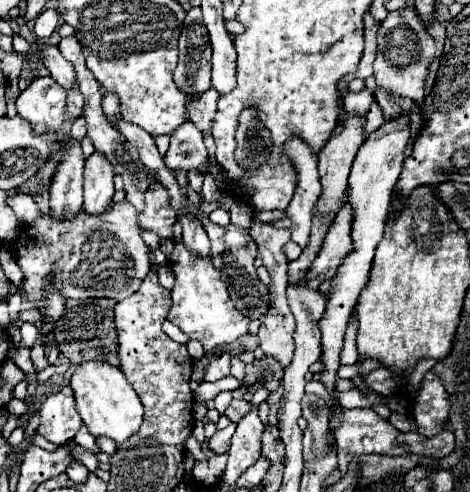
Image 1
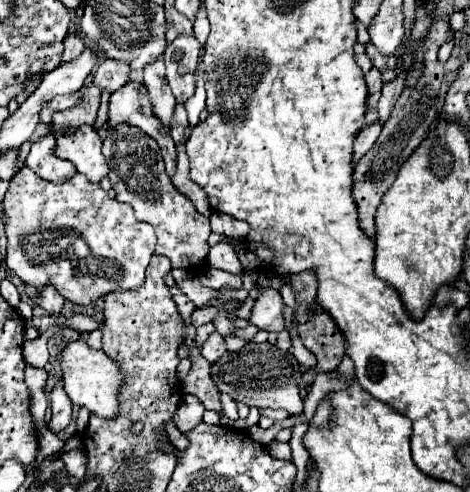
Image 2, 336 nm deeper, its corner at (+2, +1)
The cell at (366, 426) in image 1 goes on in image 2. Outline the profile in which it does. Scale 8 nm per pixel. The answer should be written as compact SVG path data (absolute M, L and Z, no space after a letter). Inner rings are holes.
M248 342L238 352L226 352L212 364L212 380L220 392L230 394L236 402L256 408L282 408L296 416L302 412L304 404L300 398L300 388L296 384L300 364L290 352L284 352L268 342L254 344Z

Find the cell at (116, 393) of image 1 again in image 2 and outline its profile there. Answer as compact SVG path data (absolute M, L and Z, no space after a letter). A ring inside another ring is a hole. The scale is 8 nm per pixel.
M84 340L76 342L66 342L62 344L62 356L60 356L60 366L62 366L62 380L64 380L64 390L68 398L78 404L88 408L92 414L102 416L102 418L112 418L118 410L118 390L122 382L122 370L120 366L108 358L102 350L90 348Z

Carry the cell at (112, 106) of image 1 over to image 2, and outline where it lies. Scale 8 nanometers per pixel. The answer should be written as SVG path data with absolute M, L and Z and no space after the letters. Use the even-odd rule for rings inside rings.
M104 60L94 74L94 84L98 84L98 88L102 90L114 92L128 82L128 74L130 74L130 66L126 62Z

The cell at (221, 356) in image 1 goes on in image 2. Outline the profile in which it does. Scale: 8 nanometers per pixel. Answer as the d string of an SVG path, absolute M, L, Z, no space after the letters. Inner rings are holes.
M212 332L212 334L208 336L208 340L204 342L204 346L202 346L202 356L204 356L208 362L216 362L224 352L226 352L224 338L222 338L218 332Z

